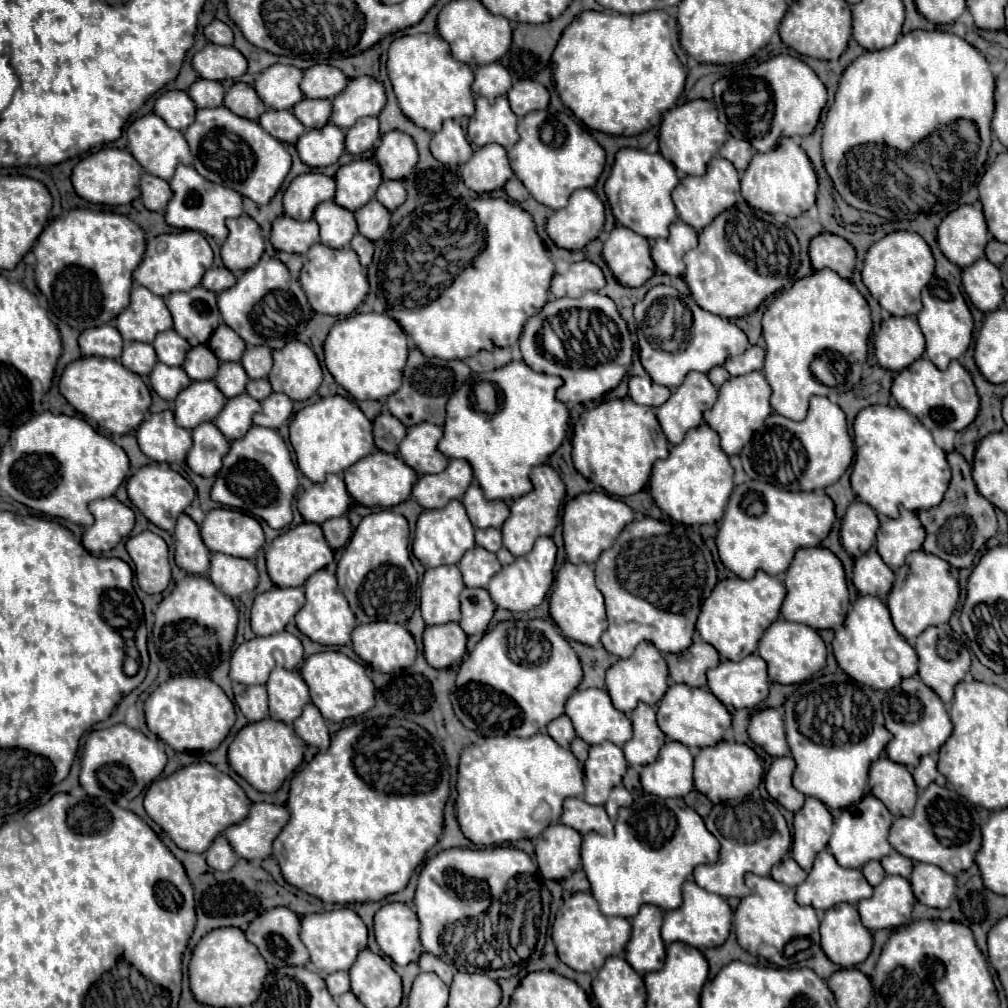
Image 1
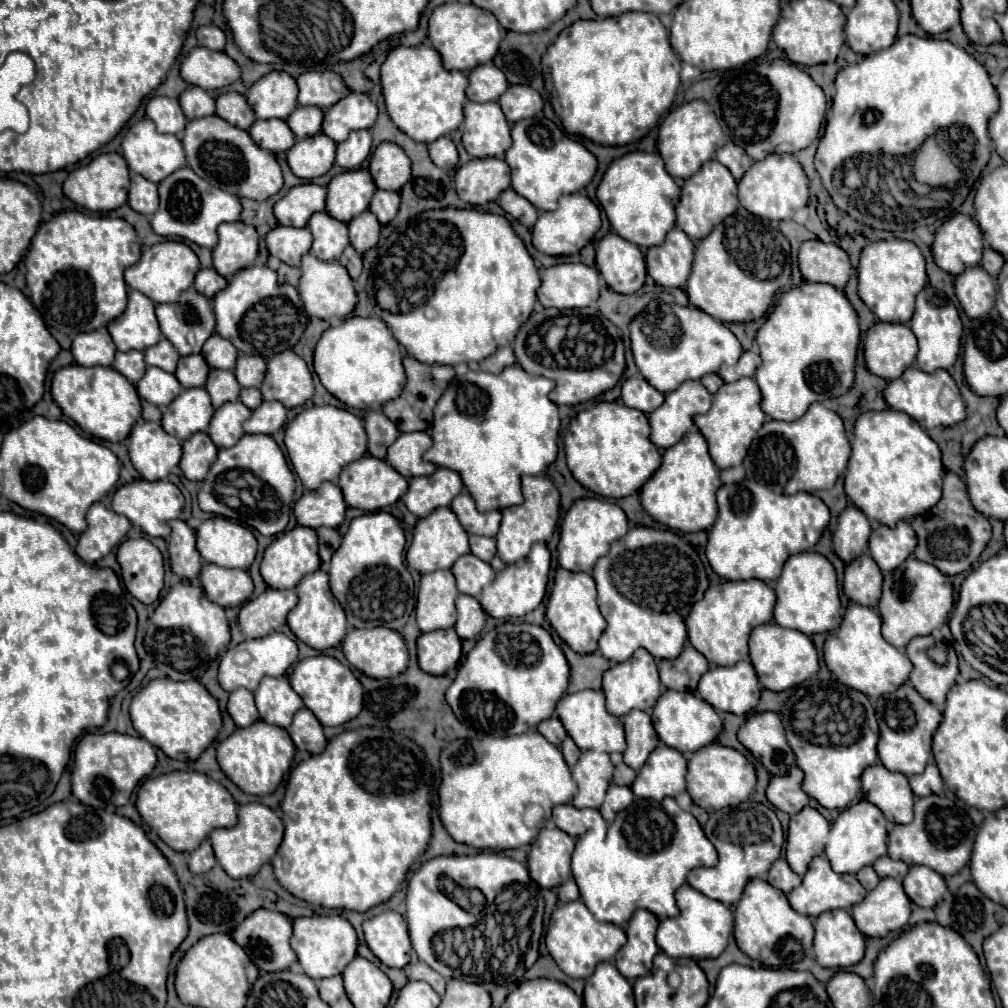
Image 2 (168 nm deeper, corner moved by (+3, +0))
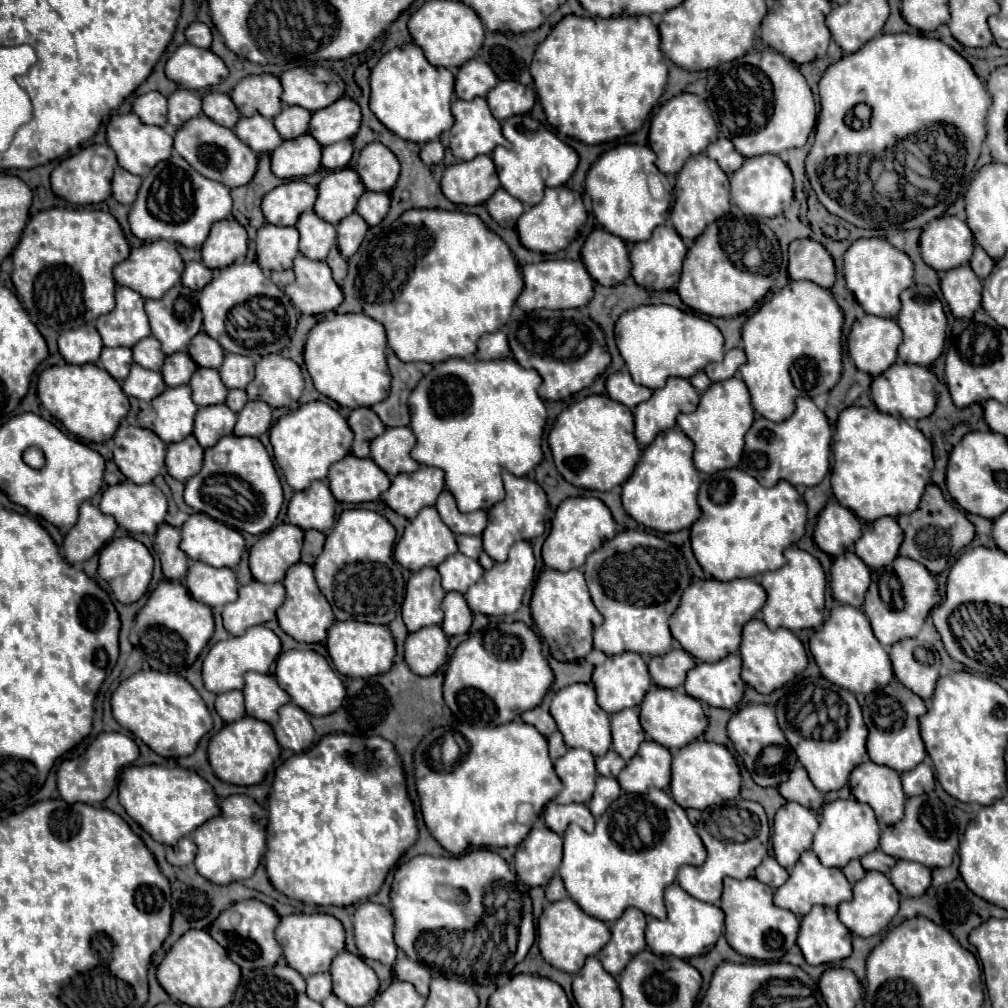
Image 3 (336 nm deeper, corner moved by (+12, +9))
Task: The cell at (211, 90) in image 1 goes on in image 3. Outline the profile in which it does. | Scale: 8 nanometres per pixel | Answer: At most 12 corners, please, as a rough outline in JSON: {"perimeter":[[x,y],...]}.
{"perimeter":[[188,89],[168,97],[168,123],[180,129],[202,113],[202,101]]}

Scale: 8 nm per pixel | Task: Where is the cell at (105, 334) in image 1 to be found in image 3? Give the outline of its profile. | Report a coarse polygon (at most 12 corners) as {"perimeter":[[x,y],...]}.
{"perimeter":[[96,327],[64,331],[58,349],[66,363],[96,363],[102,339]]}

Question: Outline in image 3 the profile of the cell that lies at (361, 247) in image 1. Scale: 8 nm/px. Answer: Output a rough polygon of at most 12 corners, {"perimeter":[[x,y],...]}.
{"perimeter":[[336,247],[330,249],[326,263],[334,281],[342,285],[348,265]]}

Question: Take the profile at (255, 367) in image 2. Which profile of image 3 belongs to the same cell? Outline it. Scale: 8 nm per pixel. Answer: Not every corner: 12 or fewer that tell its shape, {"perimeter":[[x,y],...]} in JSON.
{"perimeter":[[226,353],[218,373],[226,389],[246,389],[254,361]]}

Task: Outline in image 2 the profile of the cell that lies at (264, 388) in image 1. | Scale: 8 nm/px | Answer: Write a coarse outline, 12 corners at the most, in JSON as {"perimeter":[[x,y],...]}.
{"perimeter":[[243,388],[241,402],[257,408],[263,398],[257,388]]}

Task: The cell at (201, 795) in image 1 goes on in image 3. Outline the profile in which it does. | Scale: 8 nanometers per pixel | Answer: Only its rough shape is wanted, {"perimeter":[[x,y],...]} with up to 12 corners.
{"perimeter":[[124,769],[120,805],[162,845],[220,813],[196,771]]}

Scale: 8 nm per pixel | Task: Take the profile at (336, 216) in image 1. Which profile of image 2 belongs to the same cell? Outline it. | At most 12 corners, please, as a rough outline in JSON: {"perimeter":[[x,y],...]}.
{"perimeter":[[317,212],[309,220],[313,254],[339,260],[347,224]]}

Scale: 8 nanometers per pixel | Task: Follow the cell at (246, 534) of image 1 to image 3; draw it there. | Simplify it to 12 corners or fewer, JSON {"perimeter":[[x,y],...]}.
{"perimeter":[[194,513],[180,529],[192,561],[234,569],[242,535]]}

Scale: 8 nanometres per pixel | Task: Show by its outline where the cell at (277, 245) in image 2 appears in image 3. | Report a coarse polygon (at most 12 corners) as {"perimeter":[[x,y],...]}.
{"perimeter":[[260,227],[256,261],[268,271],[292,269],[296,227]]}

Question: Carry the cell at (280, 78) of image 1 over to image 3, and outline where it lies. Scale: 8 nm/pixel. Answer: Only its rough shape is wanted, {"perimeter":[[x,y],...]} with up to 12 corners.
{"perimeter":[[274,75],[244,77],[230,97],[244,117],[282,111]]}

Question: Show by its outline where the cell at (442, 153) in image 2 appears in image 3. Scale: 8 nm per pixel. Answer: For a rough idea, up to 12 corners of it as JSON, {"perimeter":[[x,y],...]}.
{"perimeter":[[428,141],[420,149],[426,167],[442,163],[444,147]]}

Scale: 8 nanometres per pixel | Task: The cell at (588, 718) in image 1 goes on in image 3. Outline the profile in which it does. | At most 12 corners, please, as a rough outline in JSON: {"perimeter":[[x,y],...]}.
{"perimeter":[[594,687],[552,695],[550,715],[568,747],[594,757],[612,745],[610,719]]}

